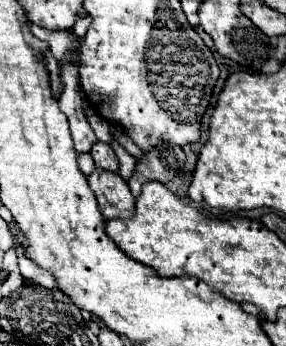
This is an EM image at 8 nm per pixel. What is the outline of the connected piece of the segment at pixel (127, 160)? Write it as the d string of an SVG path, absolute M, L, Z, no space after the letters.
M112 138L112 144L110 144L110 146L114 148L114 152L116 152L118 160L120 160L120 170L118 170L118 172L122 172L122 178L124 178L124 180L128 180L128 176L130 176L132 170L134 170L134 158L124 150L124 146L122 146L116 138Z

